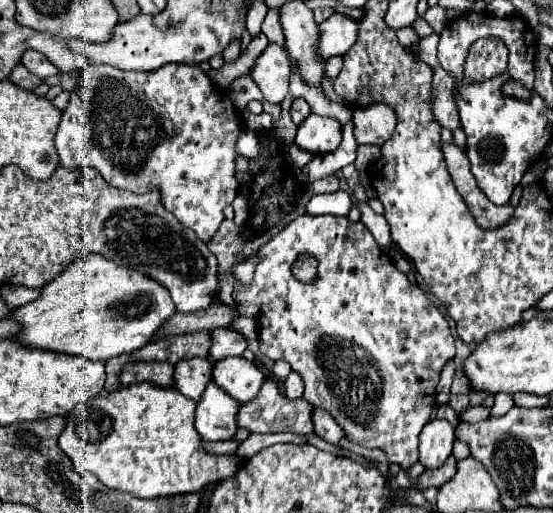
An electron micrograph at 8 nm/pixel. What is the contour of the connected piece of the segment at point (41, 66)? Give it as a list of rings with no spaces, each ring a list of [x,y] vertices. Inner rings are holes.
[[[27,51],[27,53],[23,55],[23,65],[25,65],[33,75],[37,75],[39,79],[47,79],[47,77],[59,73],[57,67],[53,67],[53,63],[49,63],[49,61],[45,59],[45,55],[41,55],[41,53],[37,53],[37,51]]]

